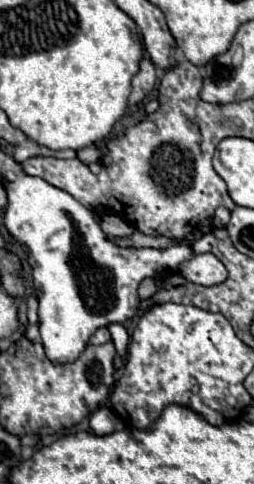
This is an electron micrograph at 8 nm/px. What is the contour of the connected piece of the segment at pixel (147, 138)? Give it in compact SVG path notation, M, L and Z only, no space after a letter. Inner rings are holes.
M161 85L159 93L159 111L107 141L107 155L103 159L105 173L89 173L89 167L79 159L51 157L31 157L23 163L23 169L29 175L43 177L47 183L67 191L89 209L105 207L105 211L125 217L145 235L183 239L185 223L189 235L203 219L211 217L217 207L227 207L231 211L235 203L227 193L227 185L213 169L211 157L201 151L199 127L195 127L177 105L165 99L163 87L165 85Z

